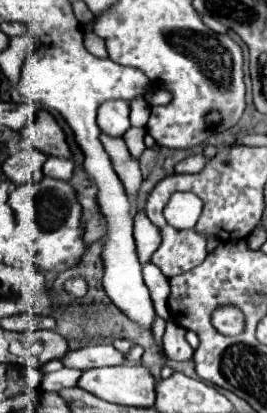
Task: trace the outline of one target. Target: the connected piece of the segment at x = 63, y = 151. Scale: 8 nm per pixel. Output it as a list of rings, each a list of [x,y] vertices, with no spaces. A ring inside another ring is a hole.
[[[41,110],[37,112],[35,120],[21,132],[23,138],[29,140],[29,144],[47,156],[59,156],[59,158],[71,158],[71,148],[67,144],[63,128],[57,124],[57,120],[51,116],[51,112]]]

